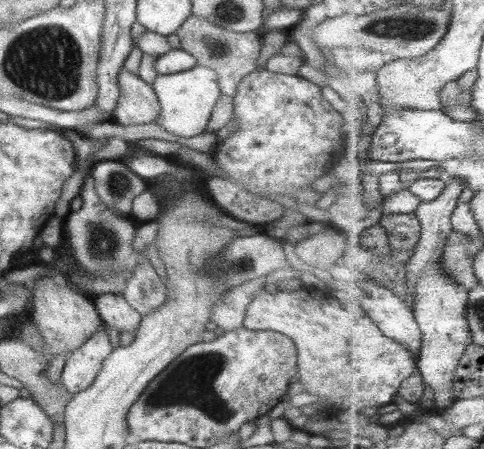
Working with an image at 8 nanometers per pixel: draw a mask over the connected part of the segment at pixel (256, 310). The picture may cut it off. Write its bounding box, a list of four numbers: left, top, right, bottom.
[243,287,417,426]

